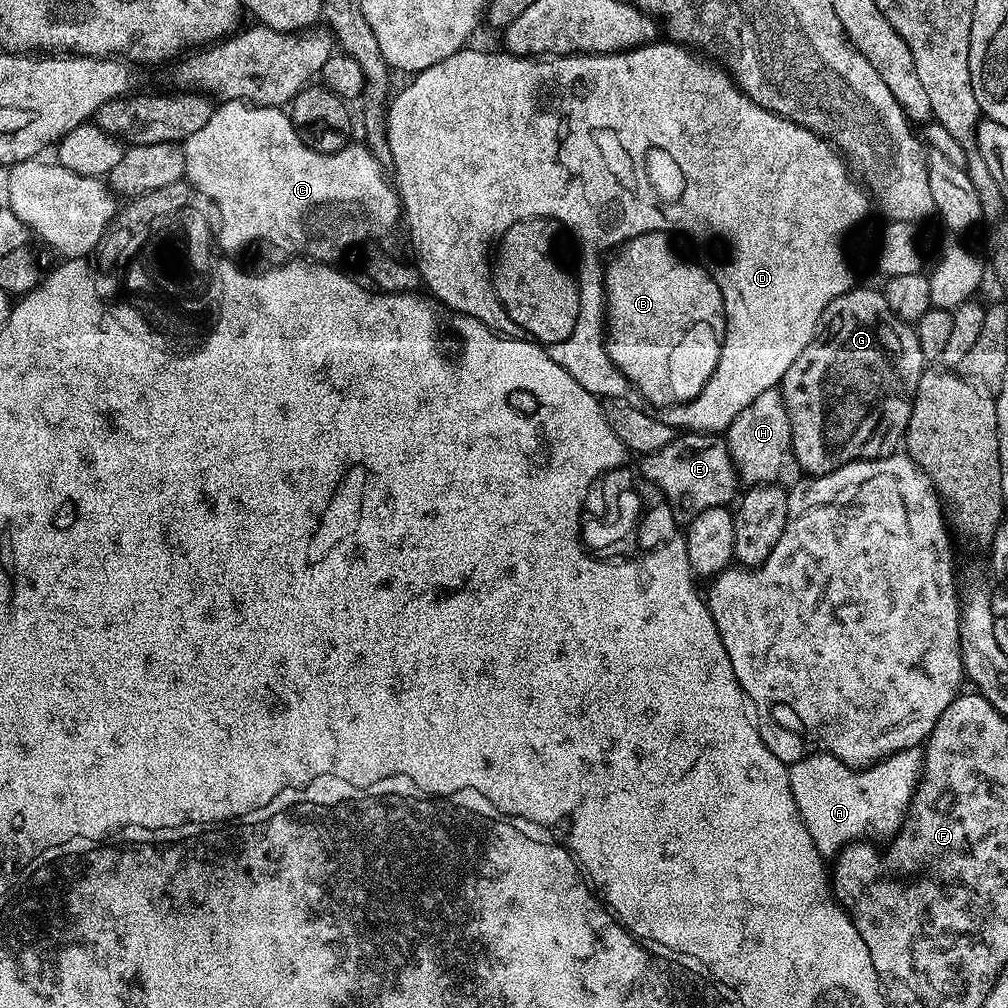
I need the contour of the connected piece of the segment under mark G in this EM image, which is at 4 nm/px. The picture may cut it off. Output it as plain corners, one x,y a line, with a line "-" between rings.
853,286
826,306
820,323
822,327
812,337
806,350
794,358
790,370
786,370
778,385
790,414
791,455
796,455
804,471
801,473
809,477
825,476
850,462
880,460
883,456
893,455
901,447
910,422
916,387
920,375
926,371
915,327
896,317
879,287

